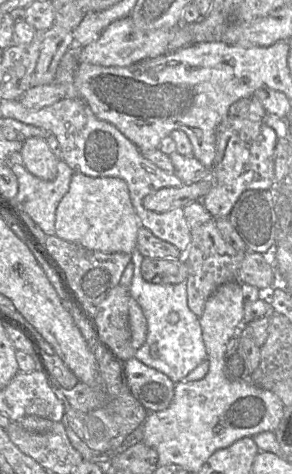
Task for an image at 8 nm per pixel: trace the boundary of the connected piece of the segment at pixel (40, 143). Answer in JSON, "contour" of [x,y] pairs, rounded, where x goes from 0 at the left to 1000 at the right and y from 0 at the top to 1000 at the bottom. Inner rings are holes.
{"contour":[[[151,291],[82,293],[68,321],[79,350],[99,365],[151,382],[178,382],[192,373],[199,338]]]}

